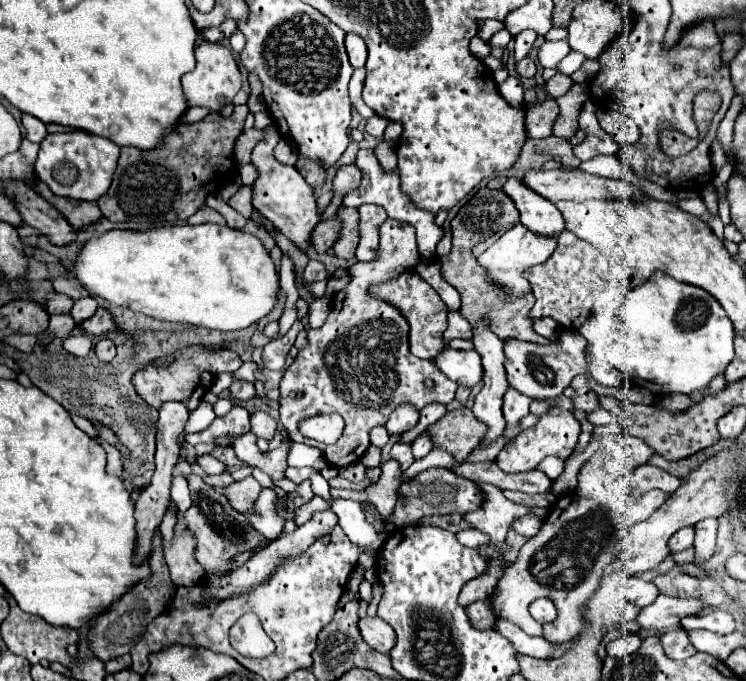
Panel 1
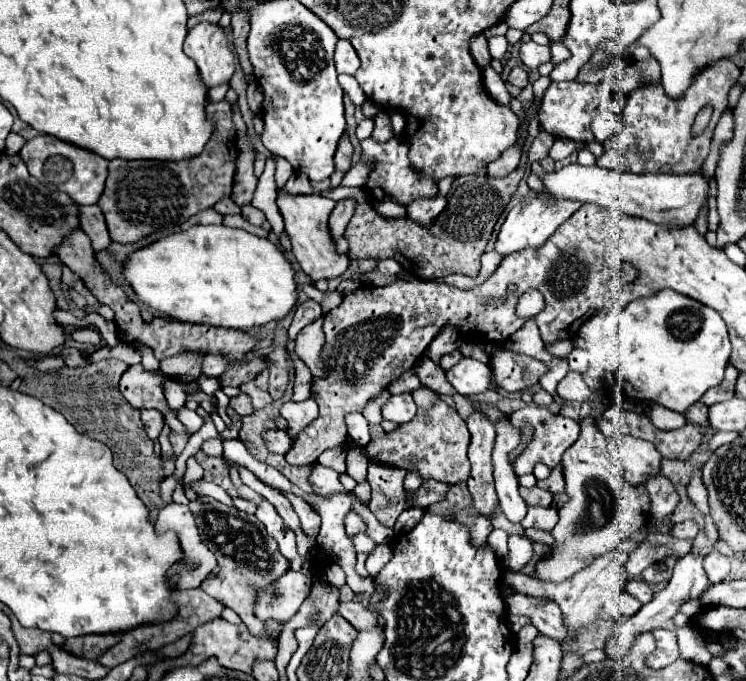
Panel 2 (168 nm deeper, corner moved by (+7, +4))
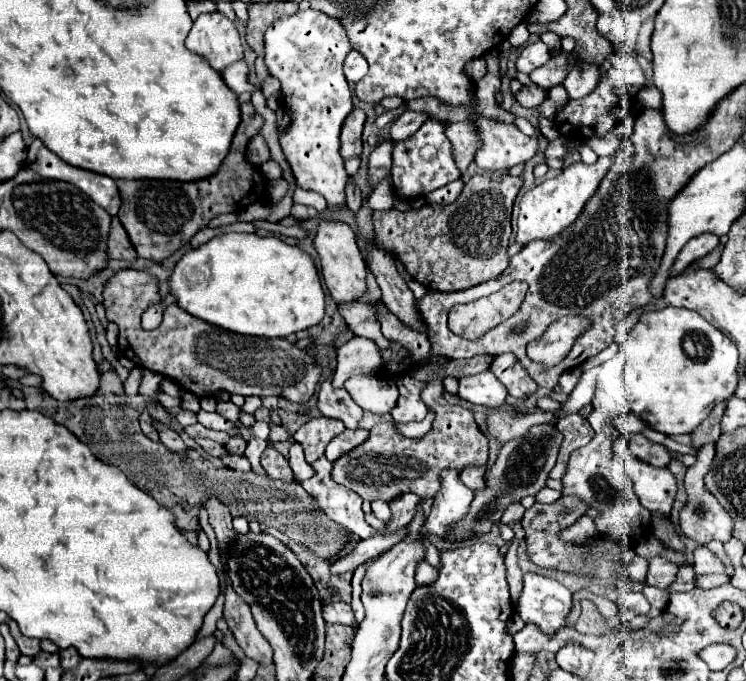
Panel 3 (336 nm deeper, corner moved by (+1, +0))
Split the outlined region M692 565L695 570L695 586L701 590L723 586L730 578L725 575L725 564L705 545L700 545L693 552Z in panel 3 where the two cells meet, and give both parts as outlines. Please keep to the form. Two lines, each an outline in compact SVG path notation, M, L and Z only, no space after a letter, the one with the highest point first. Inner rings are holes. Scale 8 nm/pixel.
M705 545L697 547L693 552L693 556L692 565L695 575L725 574L725 564Z
M701 574L696 575L695 586L701 590L711 590L711 588L723 586L725 583L729 583L730 578L725 574Z

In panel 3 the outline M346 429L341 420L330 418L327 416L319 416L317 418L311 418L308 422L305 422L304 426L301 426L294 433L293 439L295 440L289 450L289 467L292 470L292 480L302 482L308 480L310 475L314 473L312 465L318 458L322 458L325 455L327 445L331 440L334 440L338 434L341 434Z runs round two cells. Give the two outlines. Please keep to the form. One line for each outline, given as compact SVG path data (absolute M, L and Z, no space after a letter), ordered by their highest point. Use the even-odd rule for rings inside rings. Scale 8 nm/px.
M321 415L305 422L304 426L294 433L293 439L300 442L305 460L313 465L318 458L325 455L329 442L345 429L341 420Z
M294 442L289 450L289 467L292 470L292 480L302 482L308 480L310 475L314 473L312 465L304 458L304 451L300 442Z

